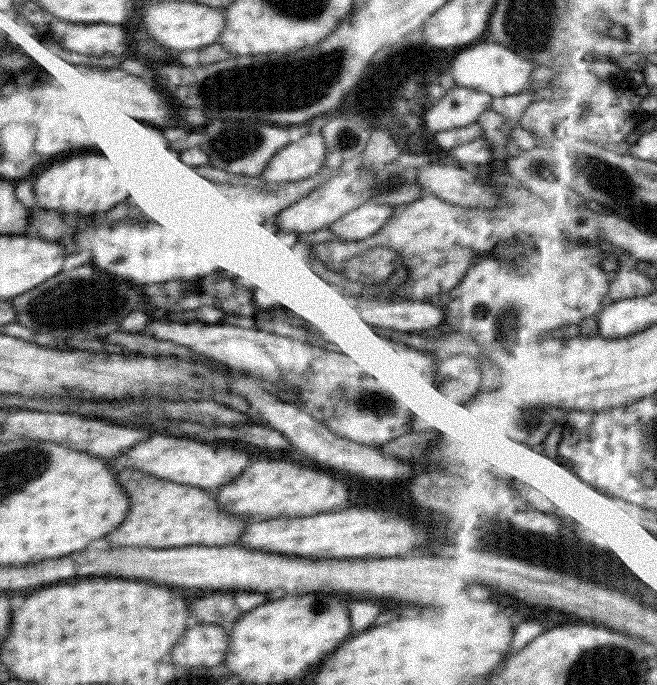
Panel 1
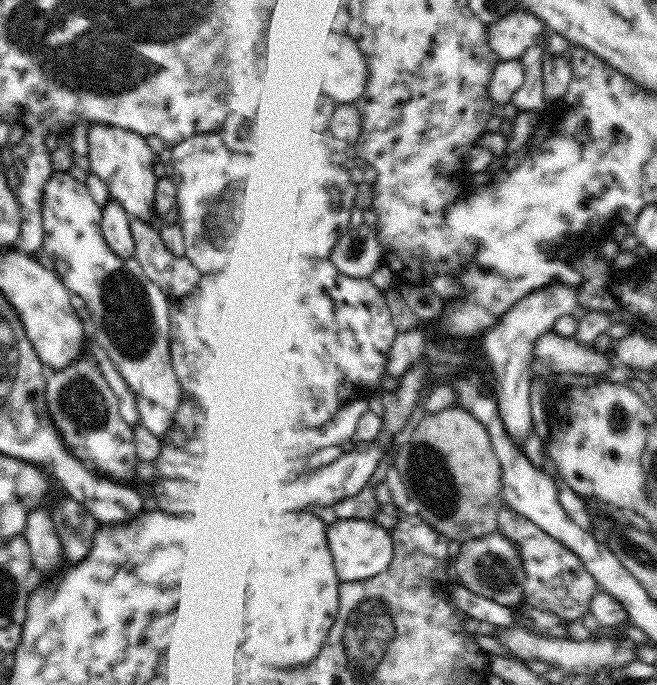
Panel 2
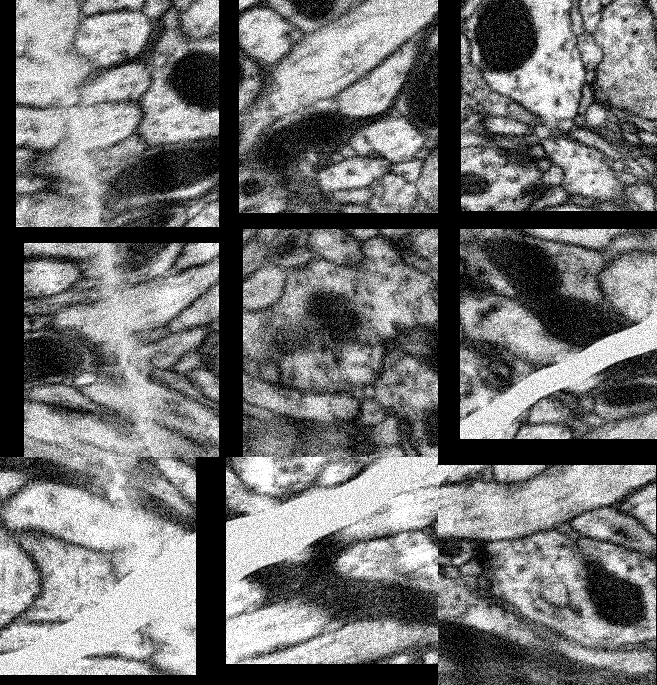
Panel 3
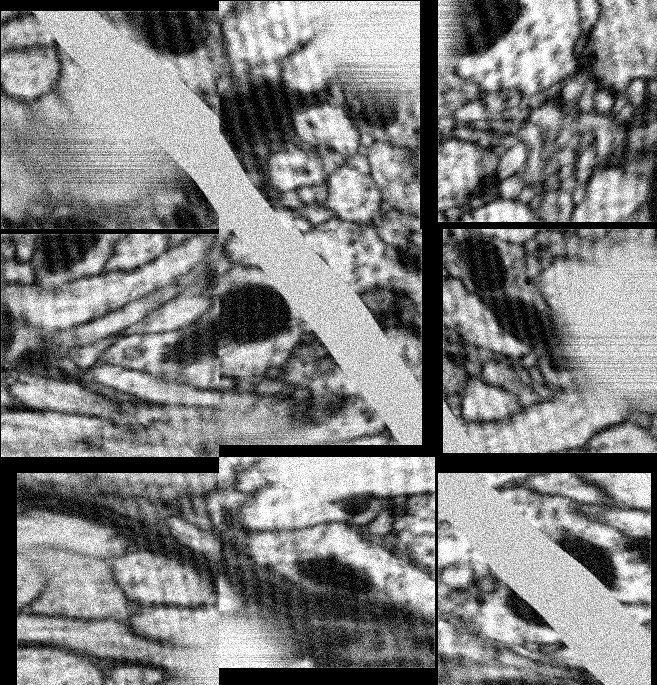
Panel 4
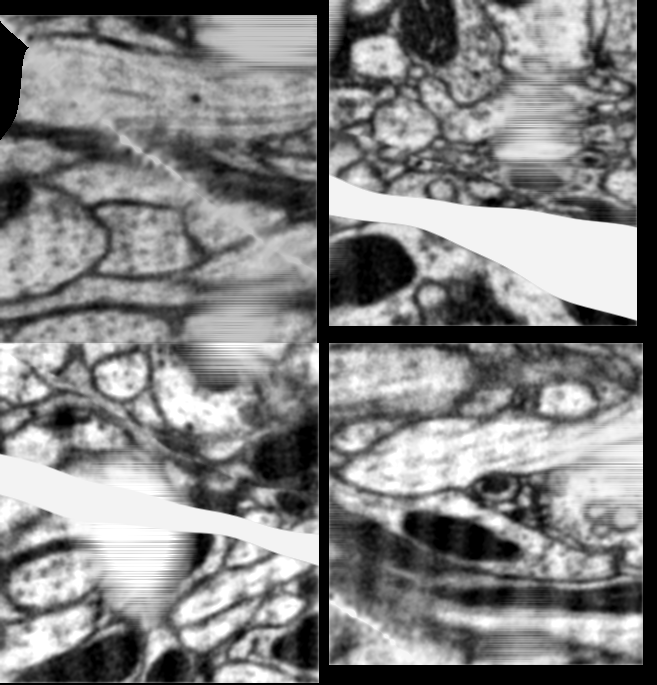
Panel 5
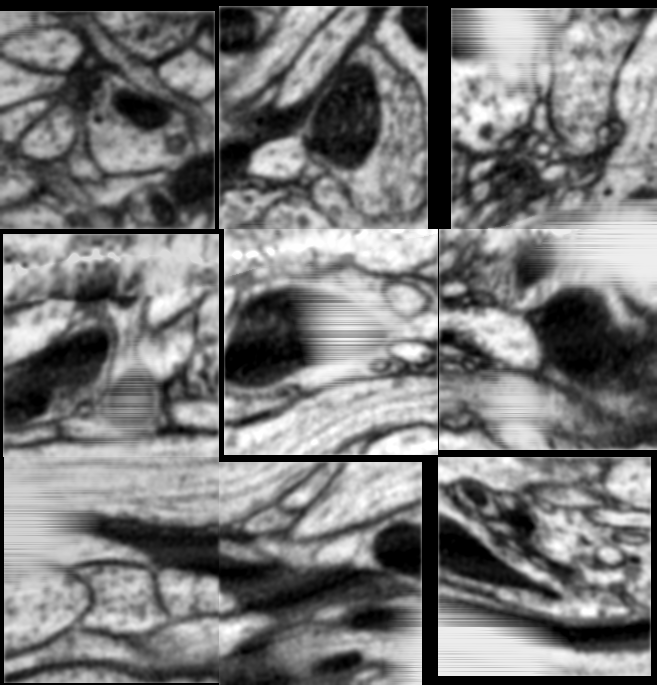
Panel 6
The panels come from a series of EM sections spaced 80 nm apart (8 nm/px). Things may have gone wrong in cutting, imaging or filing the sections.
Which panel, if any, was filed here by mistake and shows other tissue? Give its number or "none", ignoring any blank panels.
2

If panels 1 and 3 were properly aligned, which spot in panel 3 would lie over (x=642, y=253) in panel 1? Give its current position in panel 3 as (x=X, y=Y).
(x=548, y=354)

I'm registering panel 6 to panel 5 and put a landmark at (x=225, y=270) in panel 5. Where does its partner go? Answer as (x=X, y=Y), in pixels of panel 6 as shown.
(x=198, y=635)

